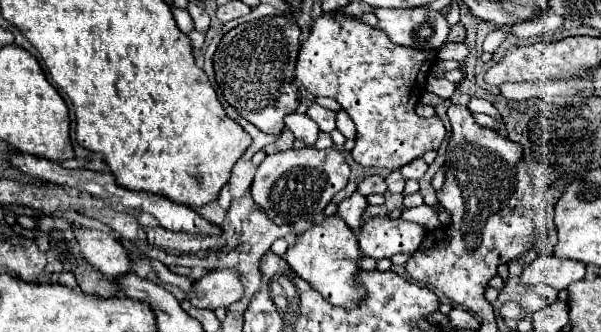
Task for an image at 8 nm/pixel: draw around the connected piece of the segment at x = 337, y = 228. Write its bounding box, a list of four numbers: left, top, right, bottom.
[285,216,365,306]

